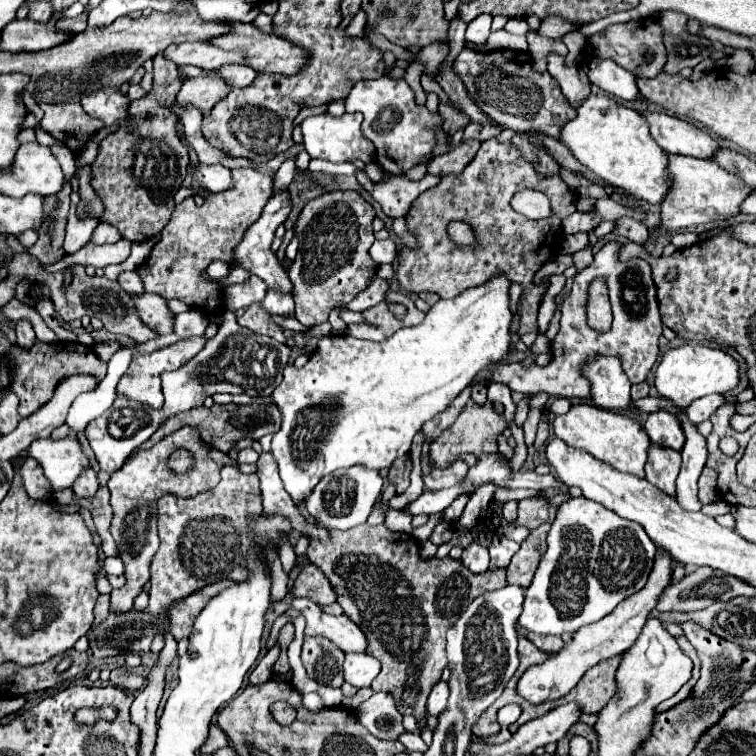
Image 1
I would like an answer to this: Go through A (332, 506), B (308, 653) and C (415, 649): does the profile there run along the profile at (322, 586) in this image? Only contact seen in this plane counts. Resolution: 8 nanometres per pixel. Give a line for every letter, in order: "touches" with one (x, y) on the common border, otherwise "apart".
A: apart
B: apart
C: touches (325, 577)

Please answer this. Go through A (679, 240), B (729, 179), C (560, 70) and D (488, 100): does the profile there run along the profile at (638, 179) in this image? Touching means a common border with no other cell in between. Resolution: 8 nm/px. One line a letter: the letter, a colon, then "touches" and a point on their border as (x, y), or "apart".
A: apart
B: touches (669, 177)
C: touches (583, 101)
D: touches (567, 122)

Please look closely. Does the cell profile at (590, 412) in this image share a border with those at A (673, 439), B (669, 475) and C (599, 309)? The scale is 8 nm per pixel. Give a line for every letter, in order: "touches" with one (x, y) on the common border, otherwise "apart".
A: touches (647, 434)
B: touches (646, 461)
C: apart

